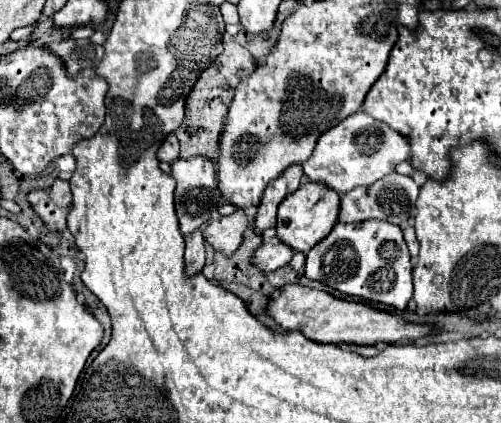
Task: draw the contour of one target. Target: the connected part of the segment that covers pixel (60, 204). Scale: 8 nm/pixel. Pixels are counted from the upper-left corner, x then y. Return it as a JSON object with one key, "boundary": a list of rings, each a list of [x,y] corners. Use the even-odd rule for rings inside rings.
{"boundary":[[[56,179],[46,189],[34,189],[28,193],[32,209],[50,231],[62,231],[66,227],[66,213],[70,213],[72,207],[70,199],[70,185],[62,179]]]}

